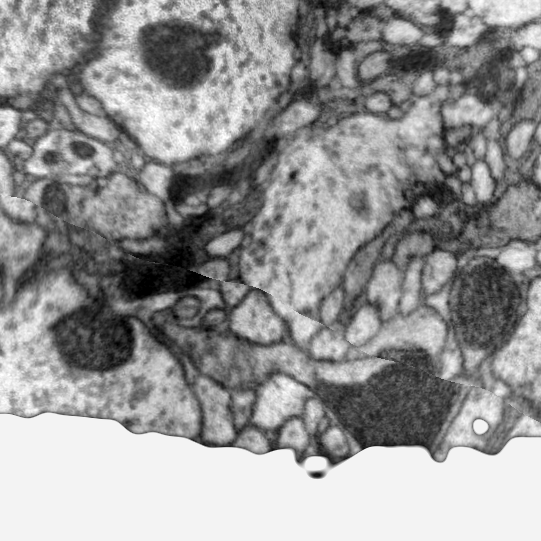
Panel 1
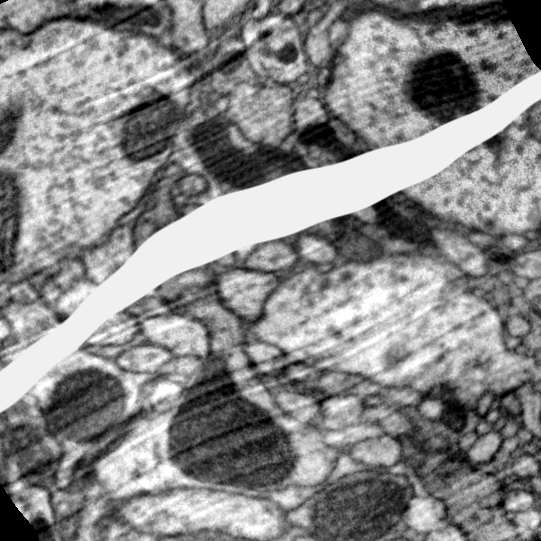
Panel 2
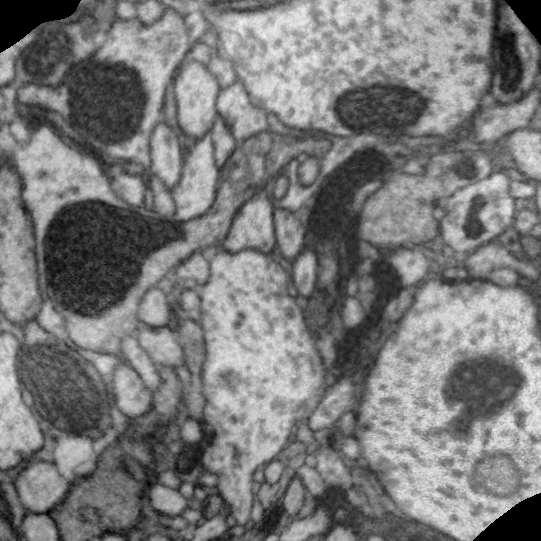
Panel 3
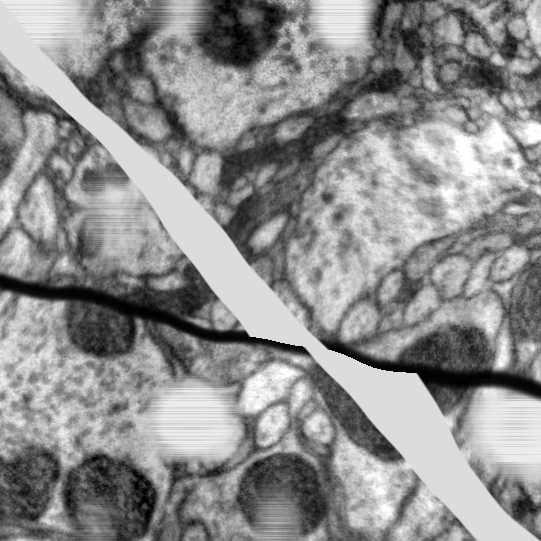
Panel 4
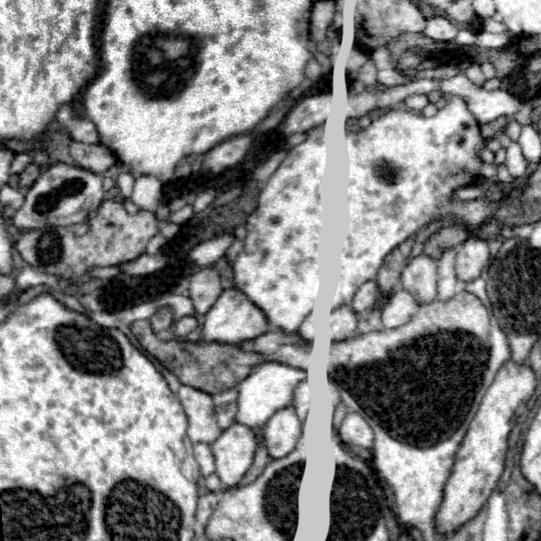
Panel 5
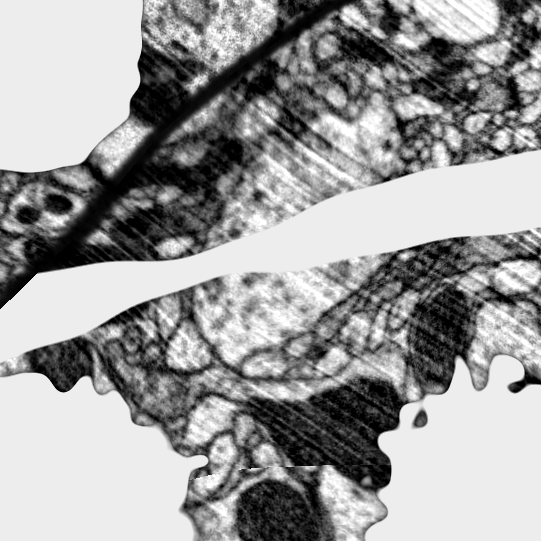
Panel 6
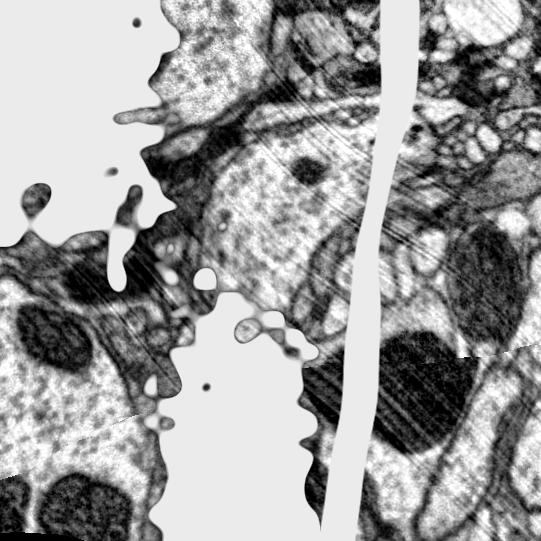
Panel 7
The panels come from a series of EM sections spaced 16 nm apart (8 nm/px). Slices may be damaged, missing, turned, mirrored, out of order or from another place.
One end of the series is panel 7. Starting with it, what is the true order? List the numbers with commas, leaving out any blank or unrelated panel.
7, 5, 4, 6, 1, 2, 3

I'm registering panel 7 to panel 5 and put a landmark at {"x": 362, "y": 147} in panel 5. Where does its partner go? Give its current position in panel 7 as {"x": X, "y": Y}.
{"x": 288, "y": 148}

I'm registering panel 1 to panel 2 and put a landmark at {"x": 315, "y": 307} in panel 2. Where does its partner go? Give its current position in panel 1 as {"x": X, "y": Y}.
{"x": 279, "y": 257}

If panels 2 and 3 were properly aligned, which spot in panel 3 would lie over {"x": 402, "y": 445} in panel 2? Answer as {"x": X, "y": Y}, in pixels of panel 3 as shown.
{"x": 144, "y": 414}

